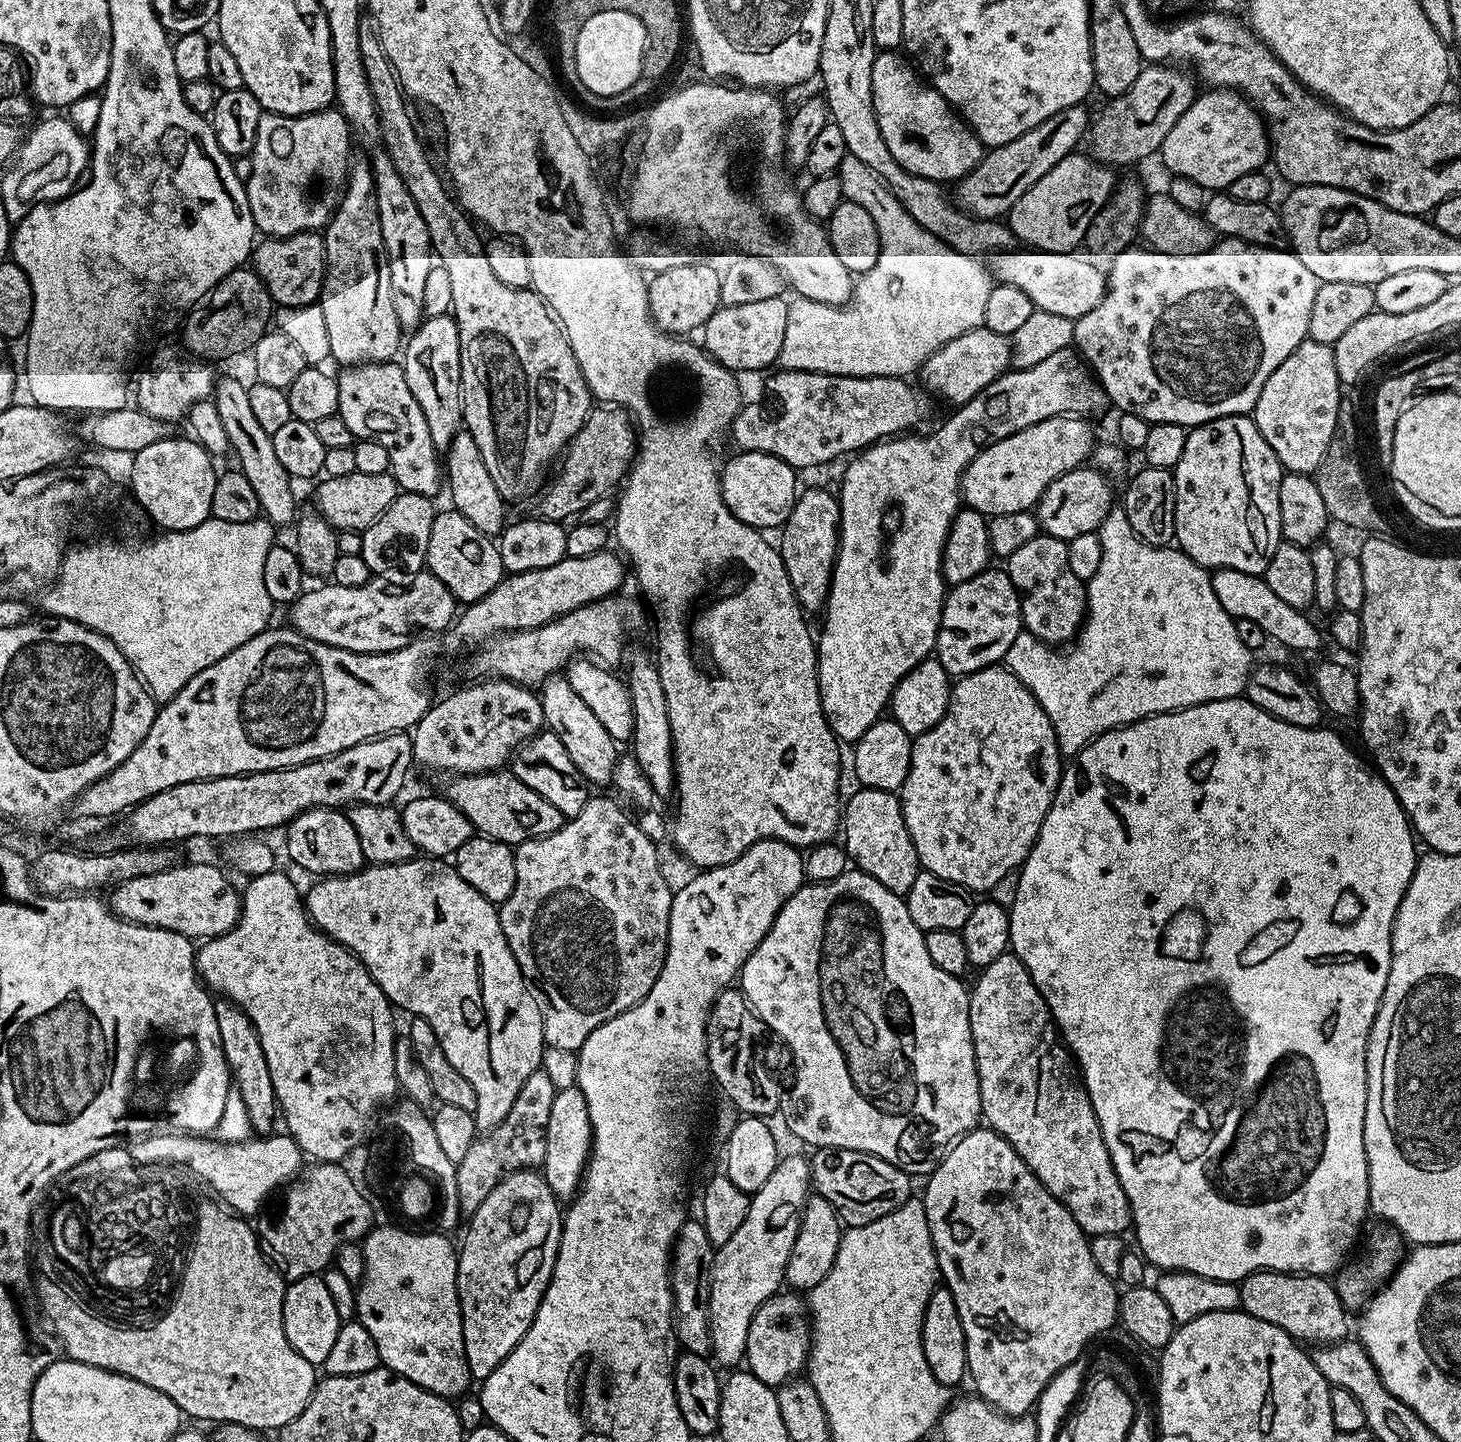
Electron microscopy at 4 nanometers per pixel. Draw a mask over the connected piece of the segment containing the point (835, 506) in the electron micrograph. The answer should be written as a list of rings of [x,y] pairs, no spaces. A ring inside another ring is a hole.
[[[808,488],[805,492],[803,489],[779,536],[780,557],[786,566],[786,574],[790,574],[790,586],[794,586],[796,600],[805,613],[819,613],[828,602],[836,549],[840,547],[839,499],[824,488]]]

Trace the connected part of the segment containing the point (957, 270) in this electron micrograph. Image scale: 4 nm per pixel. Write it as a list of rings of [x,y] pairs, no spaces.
[[[844,156],[838,175],[844,199],[858,202],[858,206],[874,218],[874,226],[878,226],[878,262],[874,270],[863,273],[855,281],[852,298],[843,306],[803,298],[789,303],[786,338],[782,338],[779,367],[789,372],[817,372],[835,376],[911,377],[911,372],[912,375],[919,373],[920,365],[927,362],[930,354],[946,346],[946,342],[954,342],[954,338],[962,338],[962,334],[984,327],[986,301],[994,287],[992,275],[977,257],[962,254],[934,238],[934,234],[922,230],[922,226],[906,214],[902,202],[890,194],[878,174],[874,174],[874,170],[870,170],[870,166],[865,166],[860,159]]]

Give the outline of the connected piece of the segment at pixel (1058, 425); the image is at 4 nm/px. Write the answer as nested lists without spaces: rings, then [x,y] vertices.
[[[1079,415],[1046,418],[984,448],[960,477],[963,503],[989,518],[1035,509],[1050,482],[1081,467],[1093,455],[1092,428],[1087,422]]]

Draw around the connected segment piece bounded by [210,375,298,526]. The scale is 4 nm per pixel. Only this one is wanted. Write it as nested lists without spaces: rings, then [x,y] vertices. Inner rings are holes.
[[[221,375],[217,379],[216,390],[210,398],[218,406],[218,414],[222,417],[222,427],[226,430],[228,448],[236,455],[236,460],[240,463],[237,464],[238,471],[244,475],[246,482],[250,482],[250,486],[254,486],[254,494],[258,494],[263,519],[273,526],[288,523],[291,525],[298,516],[296,496],[292,493],[293,481],[288,471],[282,466],[282,462],[278,462],[278,458],[274,455],[272,434],[262,430],[261,423],[254,416],[248,390],[247,383],[243,384],[232,376]]]

